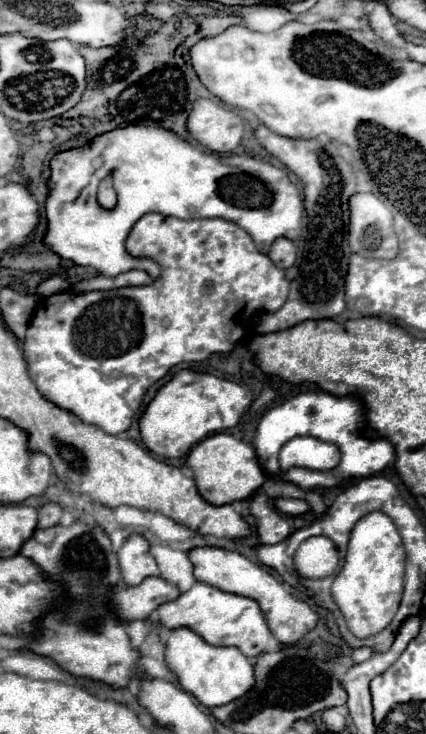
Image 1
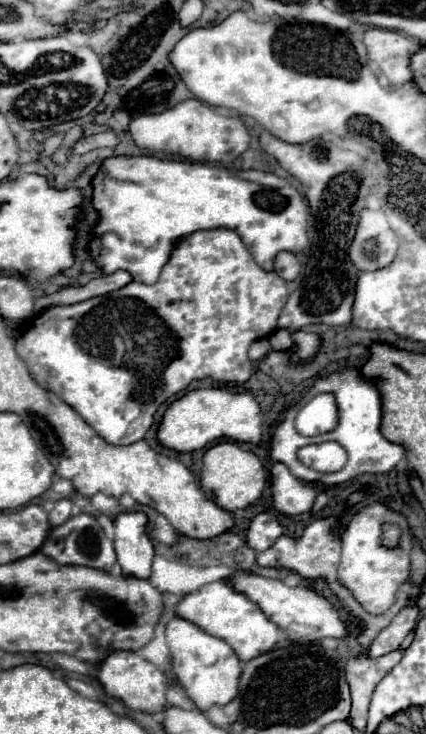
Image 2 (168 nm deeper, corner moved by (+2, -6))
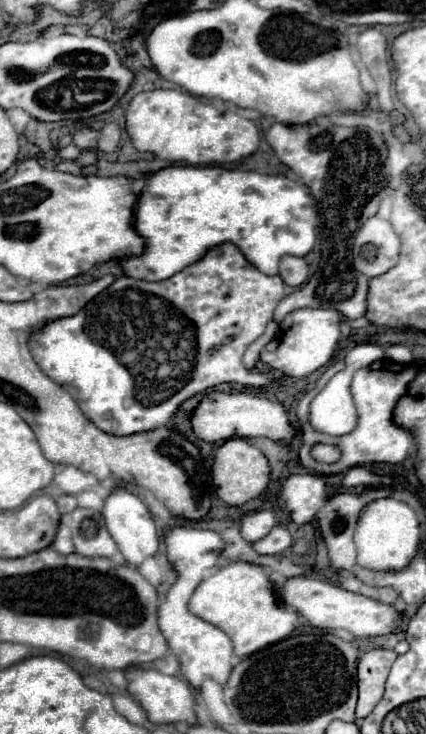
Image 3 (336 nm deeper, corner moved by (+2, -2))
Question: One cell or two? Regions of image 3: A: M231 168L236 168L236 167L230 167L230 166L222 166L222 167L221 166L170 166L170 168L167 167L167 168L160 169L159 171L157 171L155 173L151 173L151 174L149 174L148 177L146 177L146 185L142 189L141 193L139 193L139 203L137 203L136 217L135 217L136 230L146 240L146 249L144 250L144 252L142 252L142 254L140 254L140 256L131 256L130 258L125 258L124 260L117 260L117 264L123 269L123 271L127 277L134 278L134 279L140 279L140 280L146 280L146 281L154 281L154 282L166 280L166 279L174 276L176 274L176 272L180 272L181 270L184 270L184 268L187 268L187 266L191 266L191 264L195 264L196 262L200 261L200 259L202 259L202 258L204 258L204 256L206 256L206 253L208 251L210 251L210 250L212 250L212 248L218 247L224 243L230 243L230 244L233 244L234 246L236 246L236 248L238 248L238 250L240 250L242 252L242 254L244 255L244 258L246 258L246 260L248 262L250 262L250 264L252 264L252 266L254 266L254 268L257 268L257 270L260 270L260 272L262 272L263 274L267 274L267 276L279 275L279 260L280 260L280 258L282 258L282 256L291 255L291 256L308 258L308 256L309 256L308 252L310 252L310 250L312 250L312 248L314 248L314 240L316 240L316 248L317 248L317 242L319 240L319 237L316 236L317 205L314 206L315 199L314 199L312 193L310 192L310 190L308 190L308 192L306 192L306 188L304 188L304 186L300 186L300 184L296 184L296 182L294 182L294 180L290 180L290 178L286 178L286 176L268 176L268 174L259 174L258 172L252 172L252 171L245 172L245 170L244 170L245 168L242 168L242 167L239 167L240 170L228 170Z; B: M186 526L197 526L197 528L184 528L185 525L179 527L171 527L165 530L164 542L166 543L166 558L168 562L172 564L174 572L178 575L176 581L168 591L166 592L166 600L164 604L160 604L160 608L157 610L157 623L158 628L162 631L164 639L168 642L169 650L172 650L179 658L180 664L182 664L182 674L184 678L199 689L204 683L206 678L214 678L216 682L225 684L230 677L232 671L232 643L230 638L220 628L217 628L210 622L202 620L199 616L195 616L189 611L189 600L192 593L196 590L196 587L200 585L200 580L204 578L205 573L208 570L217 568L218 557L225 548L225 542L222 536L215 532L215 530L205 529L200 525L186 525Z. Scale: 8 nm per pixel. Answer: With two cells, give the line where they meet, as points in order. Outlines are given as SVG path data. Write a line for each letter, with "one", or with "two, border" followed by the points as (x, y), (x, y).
A: one
B: one

